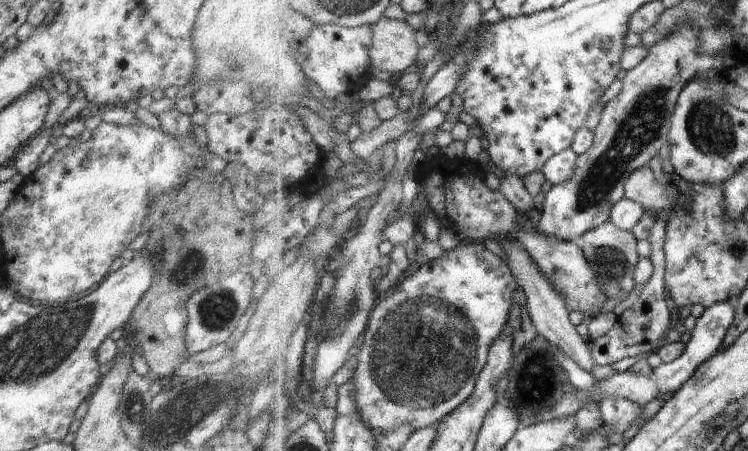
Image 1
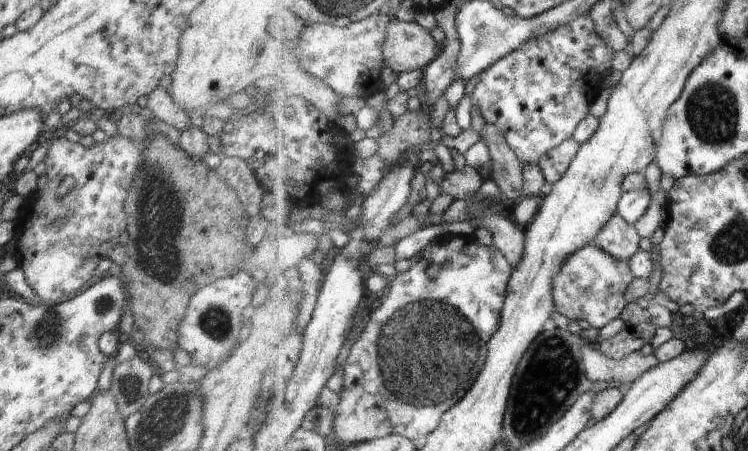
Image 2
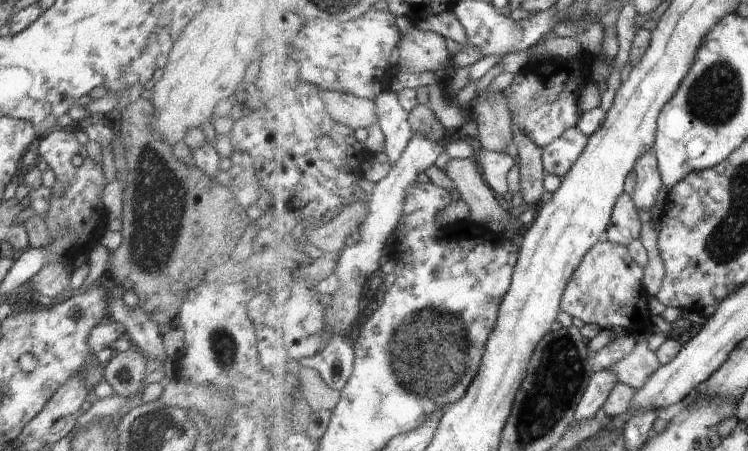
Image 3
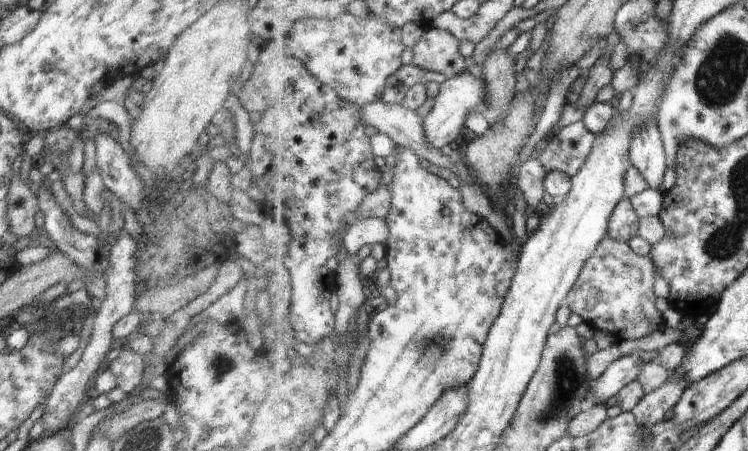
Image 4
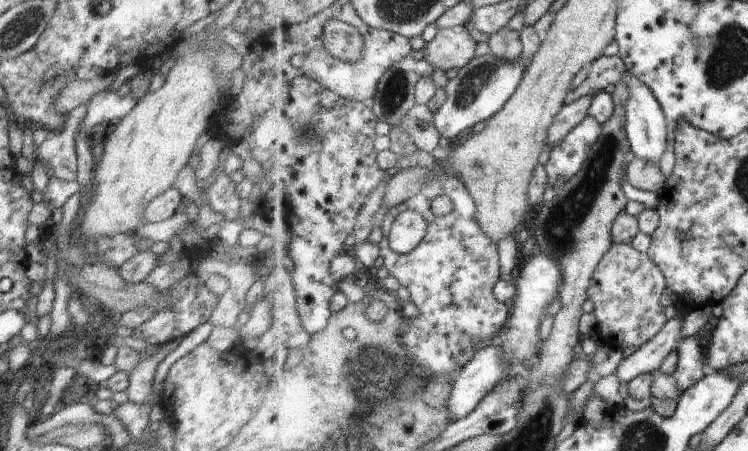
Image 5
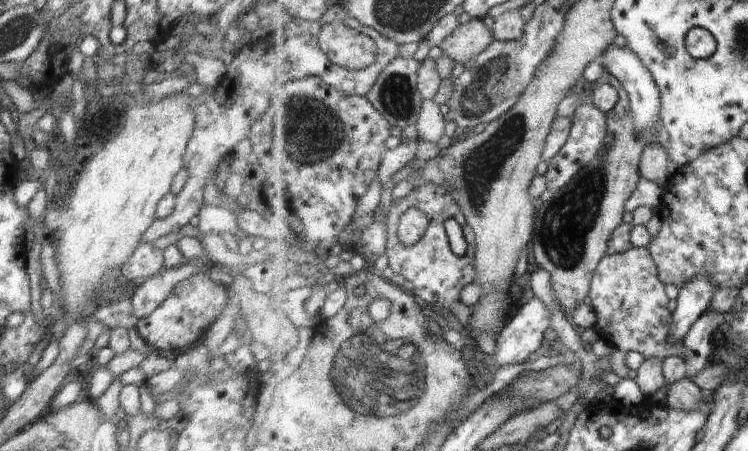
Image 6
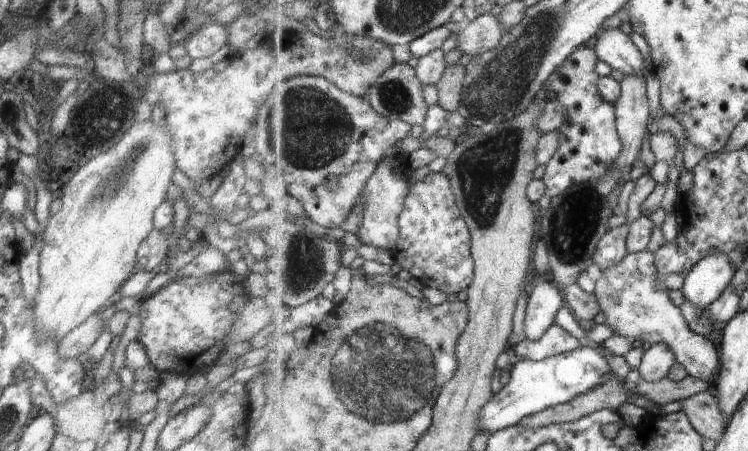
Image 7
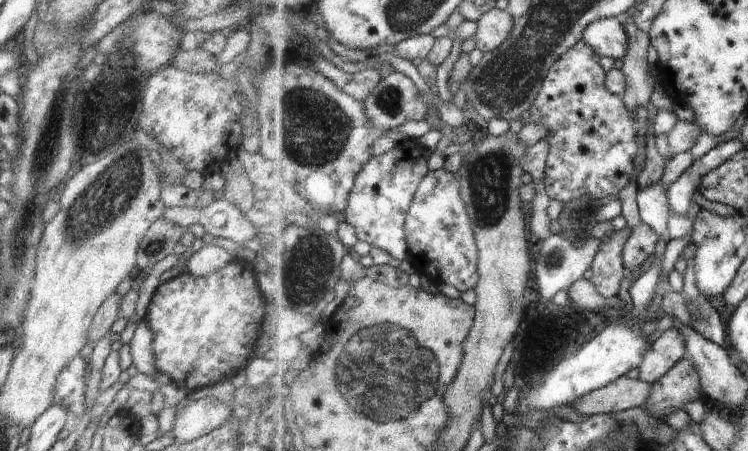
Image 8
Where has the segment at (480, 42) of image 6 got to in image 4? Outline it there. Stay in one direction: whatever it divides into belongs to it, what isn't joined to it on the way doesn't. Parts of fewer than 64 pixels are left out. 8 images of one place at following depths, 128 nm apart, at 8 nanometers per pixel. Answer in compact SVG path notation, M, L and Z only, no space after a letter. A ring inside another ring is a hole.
M432 28L424 32L414 46L414 56L410 61L426 70L447 74L450 79L458 77L469 70L460 42L449 30Z

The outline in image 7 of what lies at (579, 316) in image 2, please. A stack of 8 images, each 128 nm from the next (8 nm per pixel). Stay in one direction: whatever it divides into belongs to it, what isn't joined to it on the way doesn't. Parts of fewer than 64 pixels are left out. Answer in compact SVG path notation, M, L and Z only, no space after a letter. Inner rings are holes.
M629 253L619 265L602 272L597 281L595 293L603 310L599 320L609 324L616 331L615 334L628 336L634 341L644 338L644 342L649 340L651 344L668 345L676 353L679 362L687 366L690 375L716 384L714 376L720 374L723 366L718 348L708 337L692 330L682 308L672 302L668 290L658 290L660 278L662 274L656 262L656 253Z

